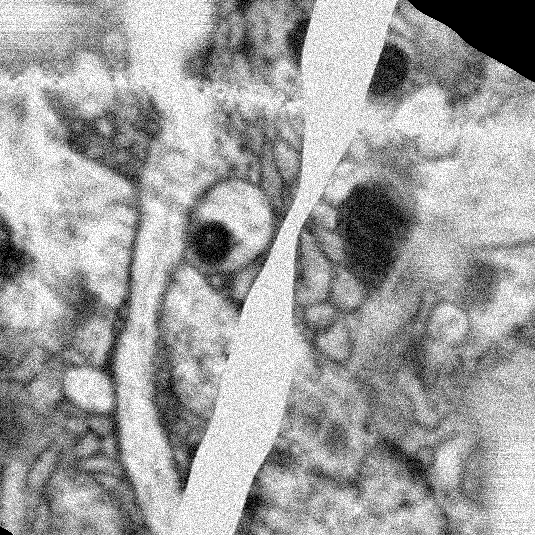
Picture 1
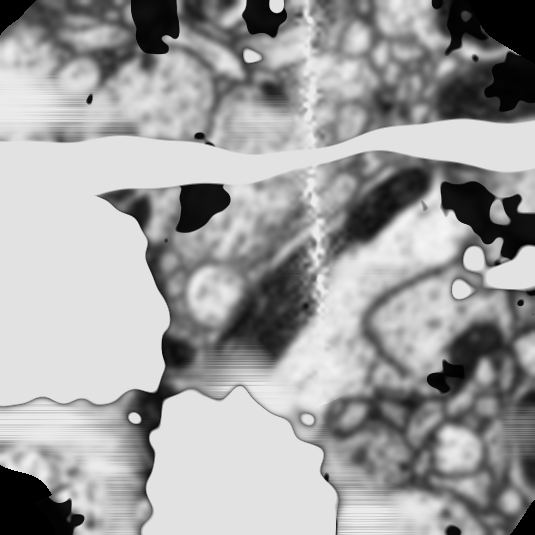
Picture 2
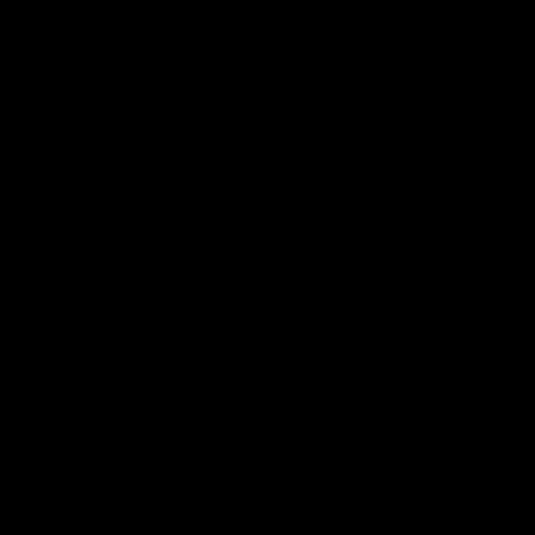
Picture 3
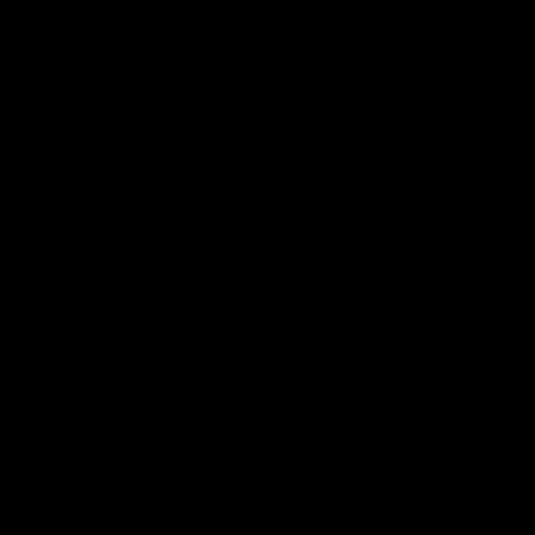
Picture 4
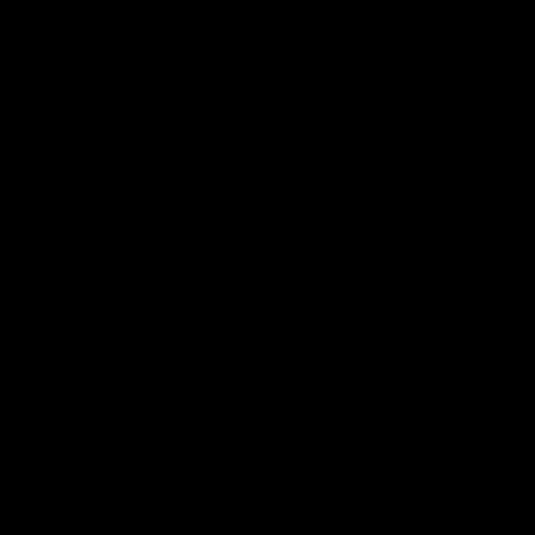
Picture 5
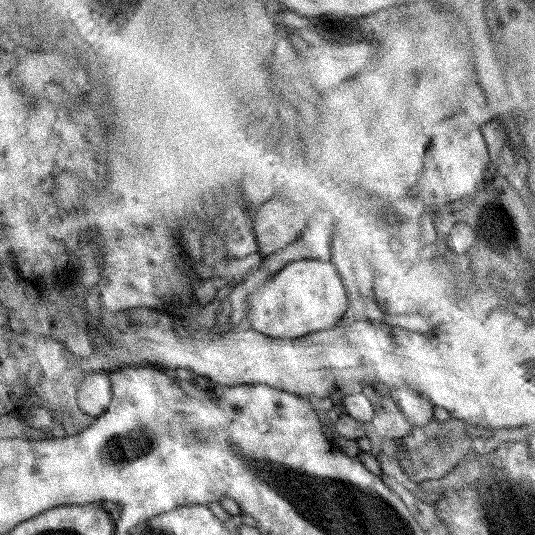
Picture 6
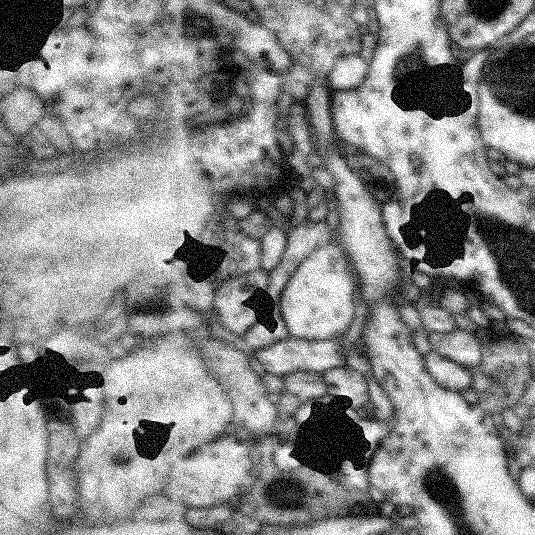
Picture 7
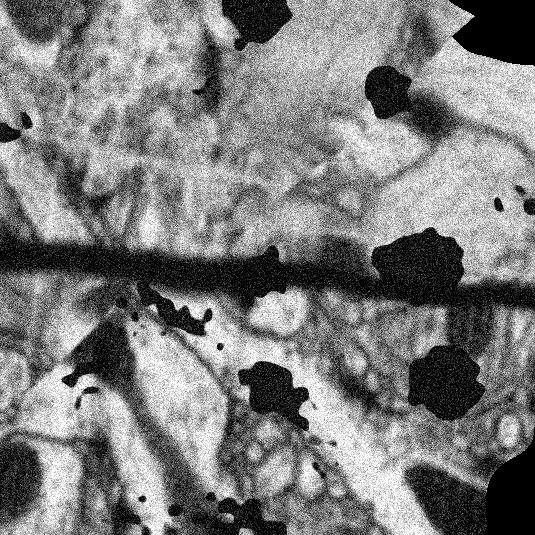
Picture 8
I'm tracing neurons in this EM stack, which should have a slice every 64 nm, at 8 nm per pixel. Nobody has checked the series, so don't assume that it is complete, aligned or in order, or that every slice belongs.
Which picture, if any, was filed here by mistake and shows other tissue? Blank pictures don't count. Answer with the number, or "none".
2

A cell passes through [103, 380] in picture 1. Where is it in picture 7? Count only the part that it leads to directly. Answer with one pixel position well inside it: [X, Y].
[351, 71]

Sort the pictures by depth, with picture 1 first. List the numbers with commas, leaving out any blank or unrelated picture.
1, 8, 6, 7

